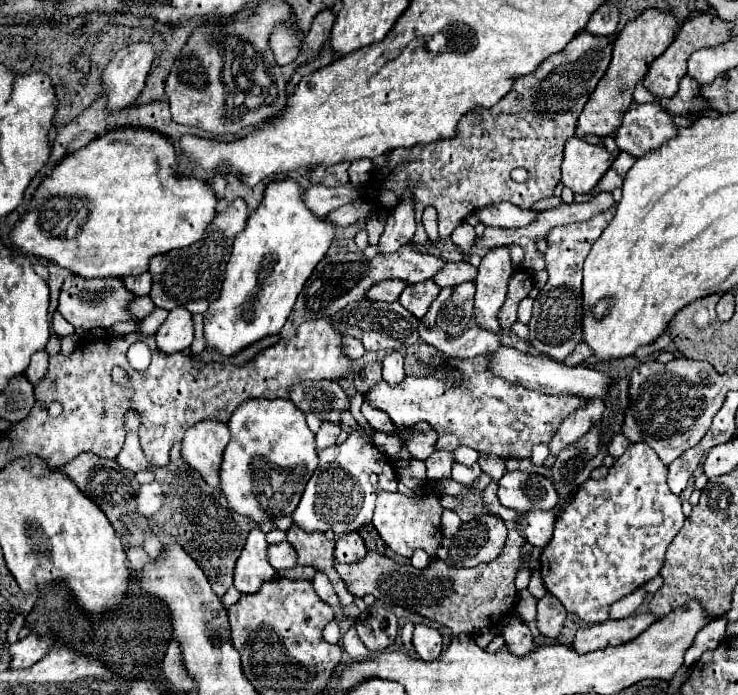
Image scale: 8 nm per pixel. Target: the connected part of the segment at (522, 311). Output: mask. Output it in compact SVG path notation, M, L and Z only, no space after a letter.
M523 298L521 304L519 304L519 312L517 312L517 320L521 324L527 324L529 318L531 318L531 306L533 306L533 300L531 298Z

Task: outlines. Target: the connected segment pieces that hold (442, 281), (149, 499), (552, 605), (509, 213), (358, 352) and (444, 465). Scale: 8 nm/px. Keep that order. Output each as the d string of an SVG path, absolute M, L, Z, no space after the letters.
M447 262L447 266L443 266L443 270L439 270L439 274L435 274L435 278L431 278L433 282L437 282L437 286L459 286L461 282L473 280L473 276L477 274L477 268L473 268L469 262Z
M159 482L145 484L139 490L139 498L137 498L139 508L137 508L137 512L151 518L163 506L163 500L165 500L165 494L163 494L163 488L161 488Z
M545 594L537 602L537 628L545 638L557 638L561 634L567 610L565 606L551 594Z
M499 202L499 204L479 208L475 210L475 214L481 224L497 226L497 228L523 228L529 222L533 222L537 216L537 212L533 210L519 210L509 202Z
M345 336L343 338L343 354L351 360L359 360L363 354L365 354L365 348L363 344L357 340L357 338L351 338L351 336Z
M435 450L427 460L427 480L441 480L451 476L451 468L455 464L453 452L447 450Z

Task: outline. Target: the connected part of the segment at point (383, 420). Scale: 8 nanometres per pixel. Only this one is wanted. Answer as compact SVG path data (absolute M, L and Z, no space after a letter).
M365 402L363 408L361 408L361 412L363 412L363 416L369 420L369 424L371 424L377 432L385 432L385 434L393 434L393 432L395 432L395 426L393 426L391 418L389 418L383 410L377 410L377 408L373 408L373 406L369 406L369 404Z

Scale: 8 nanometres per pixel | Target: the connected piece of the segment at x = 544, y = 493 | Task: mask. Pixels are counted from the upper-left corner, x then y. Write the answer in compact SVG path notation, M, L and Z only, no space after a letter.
M507 472L499 480L497 498L501 506L517 512L527 512L533 508L551 510L559 502L559 496L549 478L527 472Z

